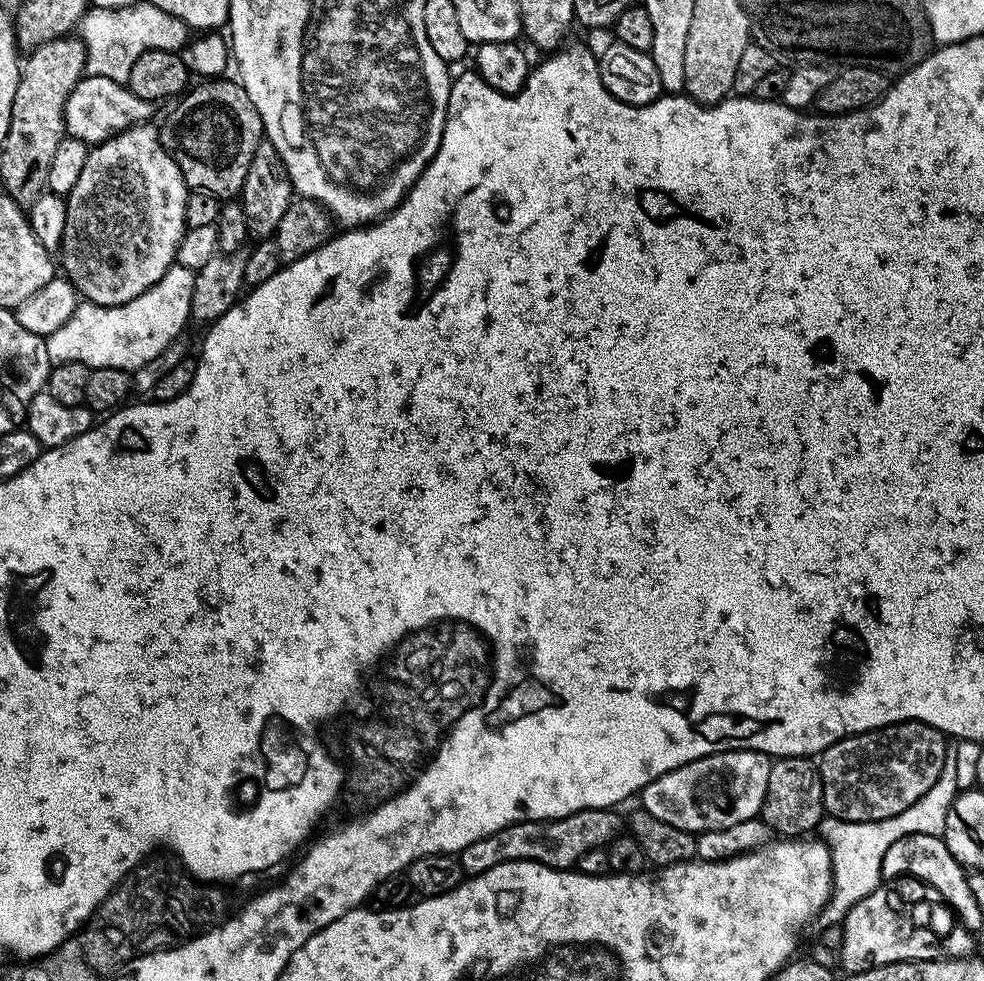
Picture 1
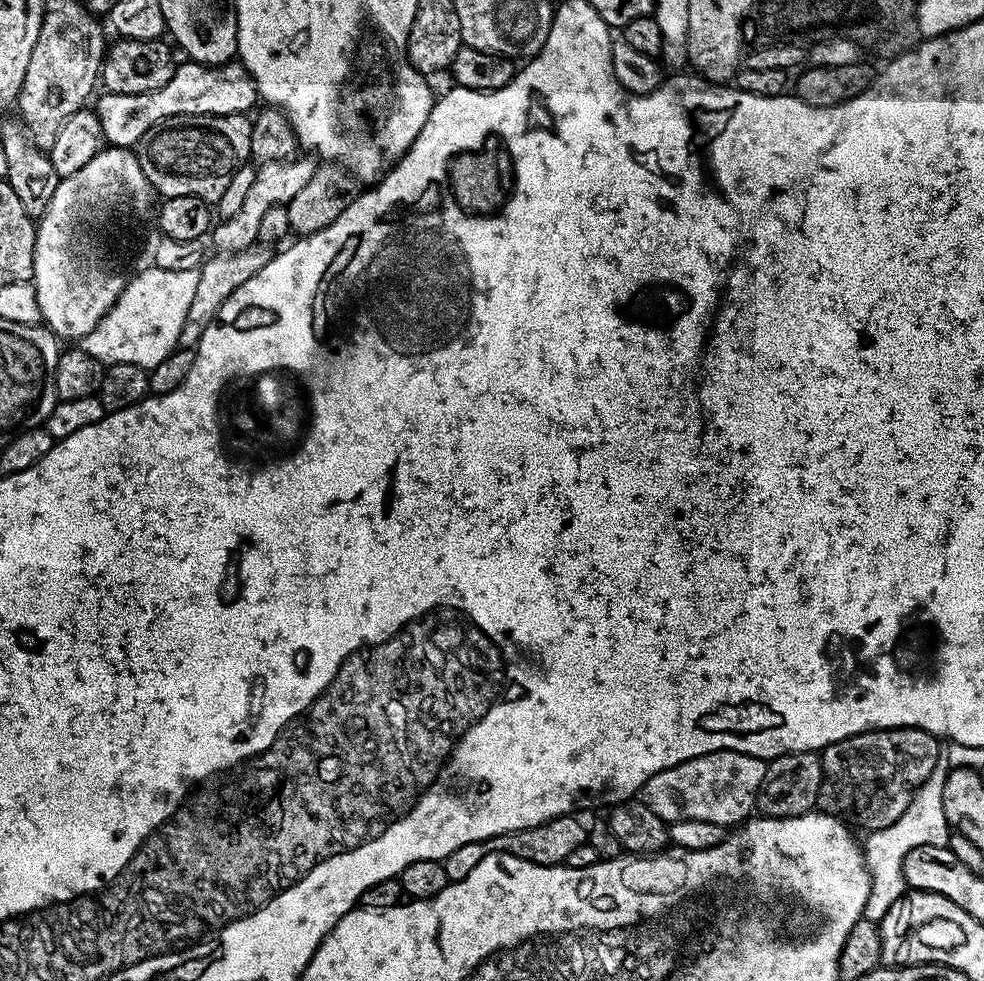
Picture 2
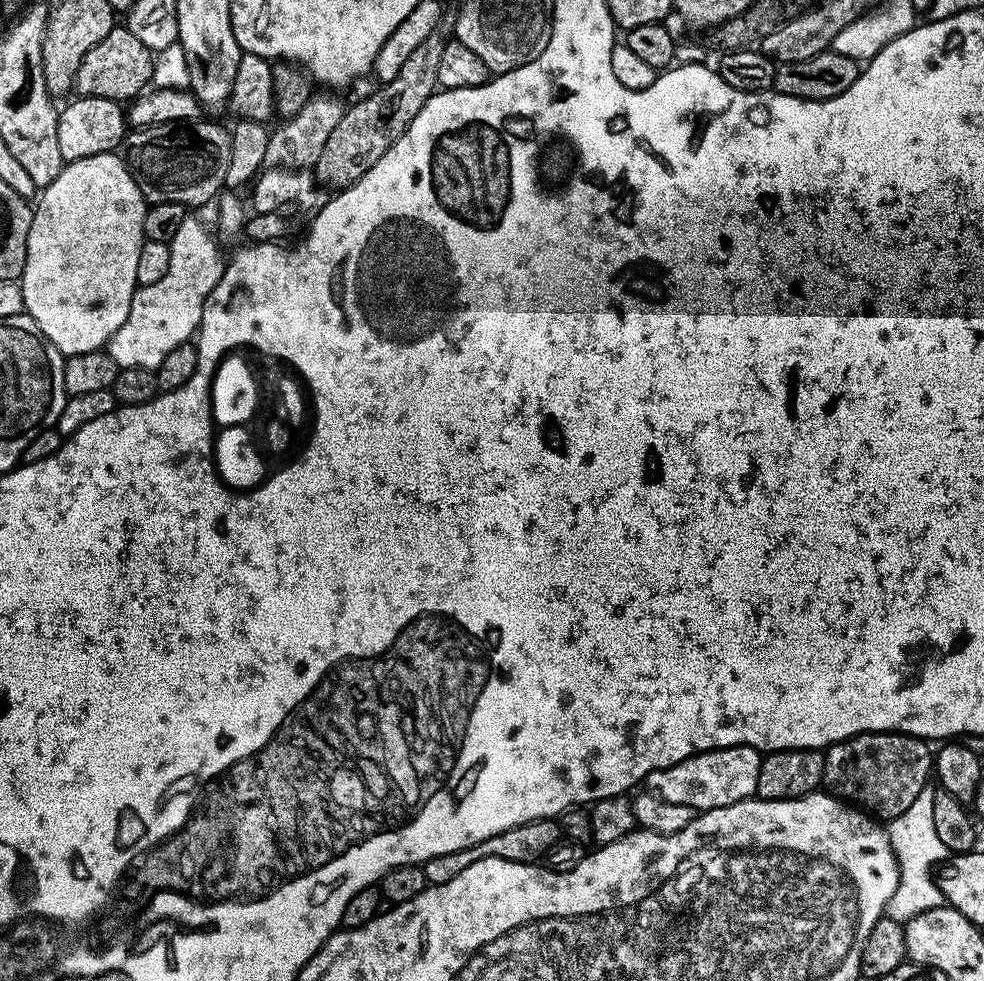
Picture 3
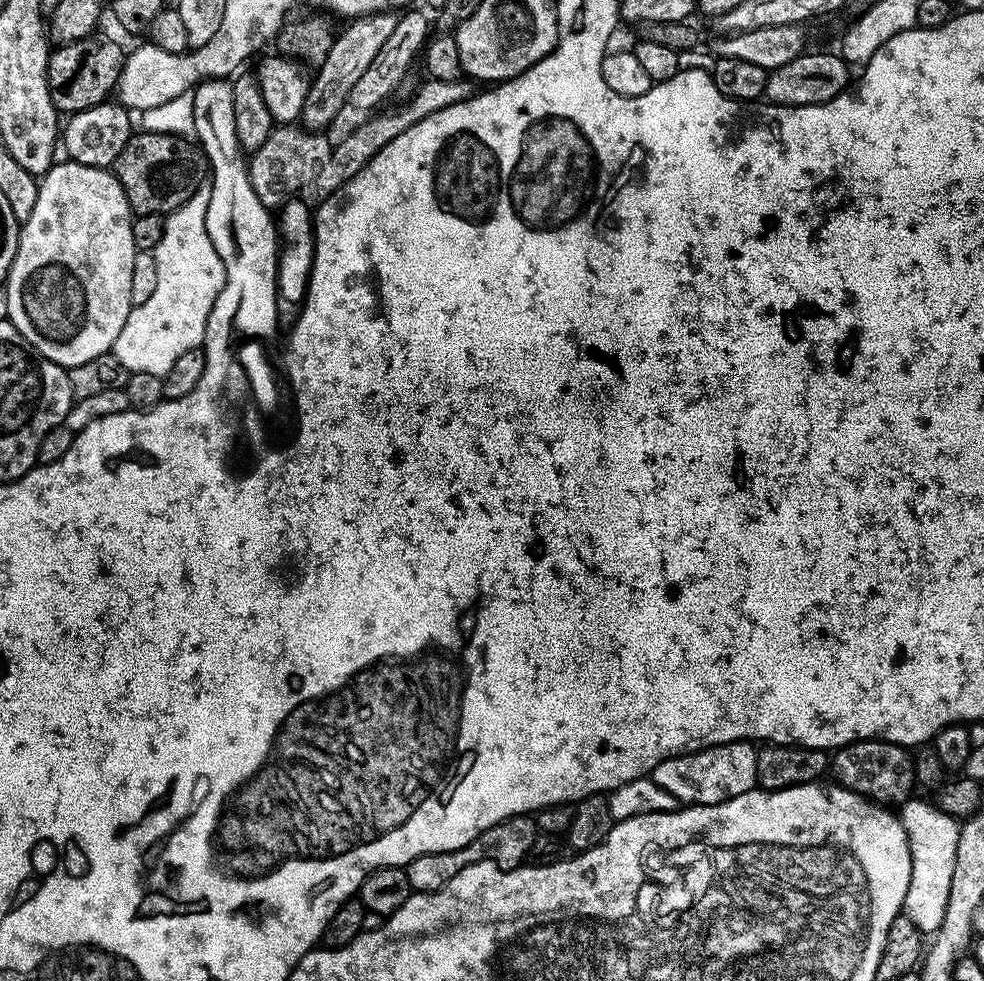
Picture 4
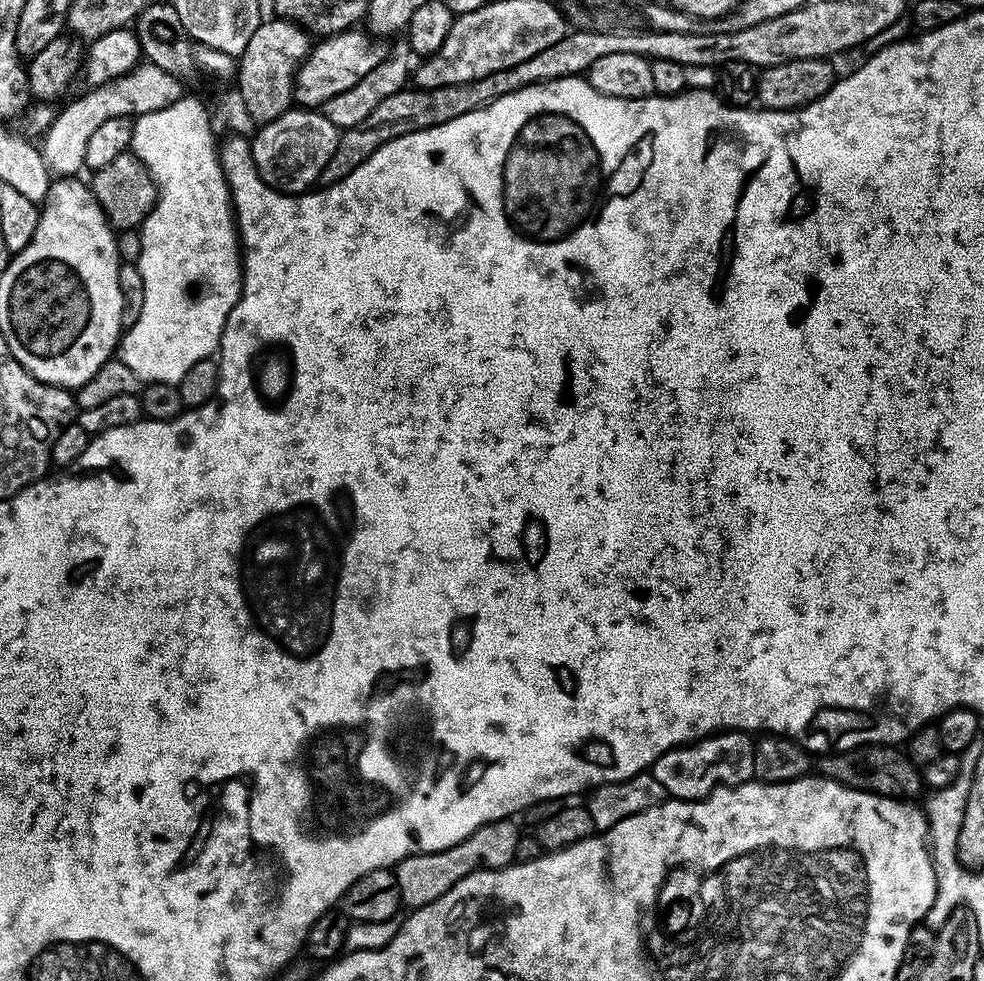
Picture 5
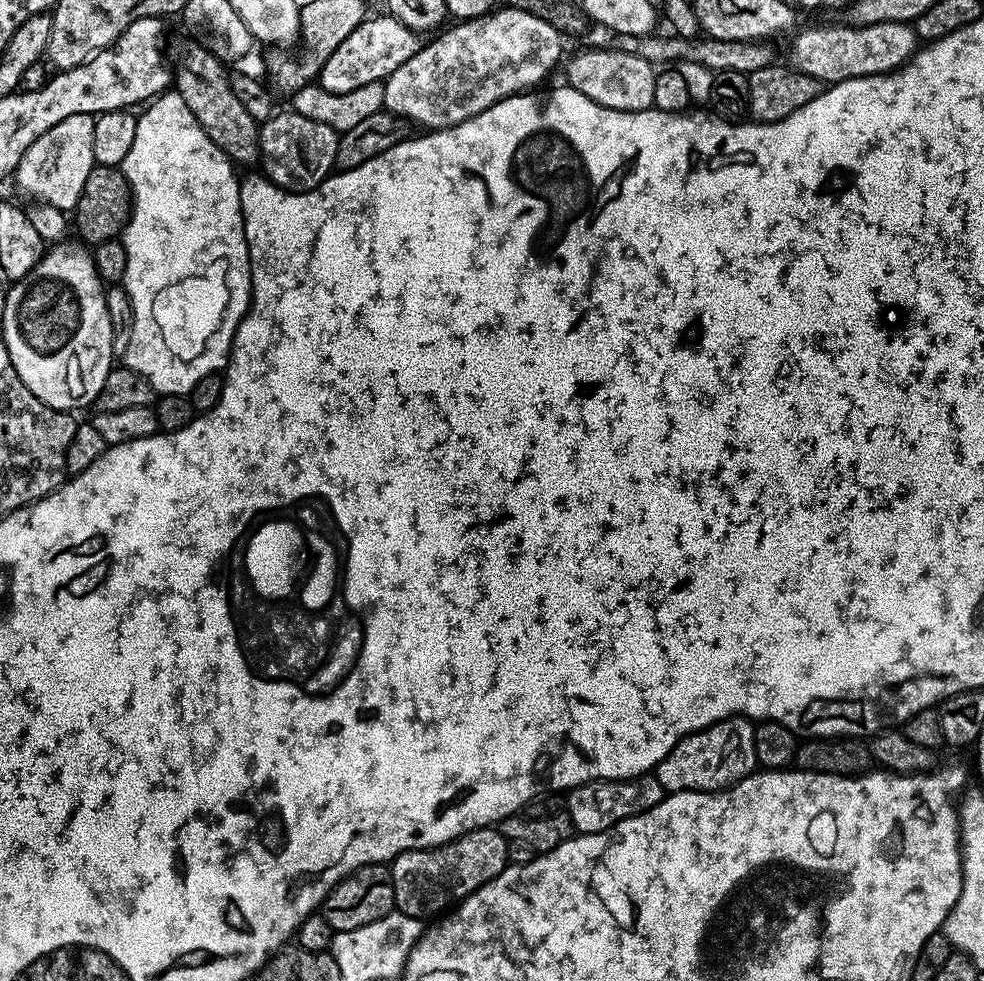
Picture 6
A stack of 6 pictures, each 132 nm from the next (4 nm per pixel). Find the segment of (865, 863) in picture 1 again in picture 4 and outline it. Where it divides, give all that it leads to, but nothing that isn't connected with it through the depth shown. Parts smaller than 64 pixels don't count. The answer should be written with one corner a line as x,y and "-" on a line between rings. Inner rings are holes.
909,798
899,805
898,815
908,835
912,855
912,881
904,899
903,911
912,919
922,934
935,934
942,919
942,894
950,882
948,869
958,846
960,824
956,817
947,816
939,808
924,800

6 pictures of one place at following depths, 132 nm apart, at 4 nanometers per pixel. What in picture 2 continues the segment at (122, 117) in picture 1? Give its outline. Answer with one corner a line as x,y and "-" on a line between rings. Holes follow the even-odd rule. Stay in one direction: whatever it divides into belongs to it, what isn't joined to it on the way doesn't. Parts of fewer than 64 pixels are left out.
180,62
176,73
162,86
146,94
104,94
94,104
96,116
102,122
105,141
113,148
132,148
140,143
142,134
158,122
175,116
239,116
257,107
256,82
248,75
244,65
229,62
205,66
195,62
-
256,104
256,105
255,105
-
253,107
253,108
252,108
-
252,108
252,109
251,109

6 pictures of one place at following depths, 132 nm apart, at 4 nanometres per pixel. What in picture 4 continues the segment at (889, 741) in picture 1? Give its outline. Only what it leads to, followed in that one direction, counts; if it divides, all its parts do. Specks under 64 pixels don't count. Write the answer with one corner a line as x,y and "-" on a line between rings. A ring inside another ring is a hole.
858,740
835,749
830,756
830,772
835,783
866,796
878,804
899,806
913,795
916,784
914,756
907,747
891,744
889,740

